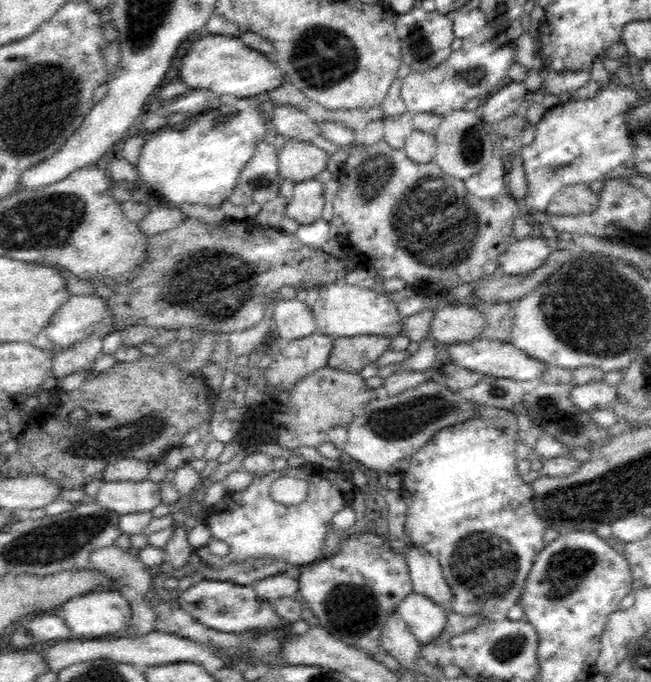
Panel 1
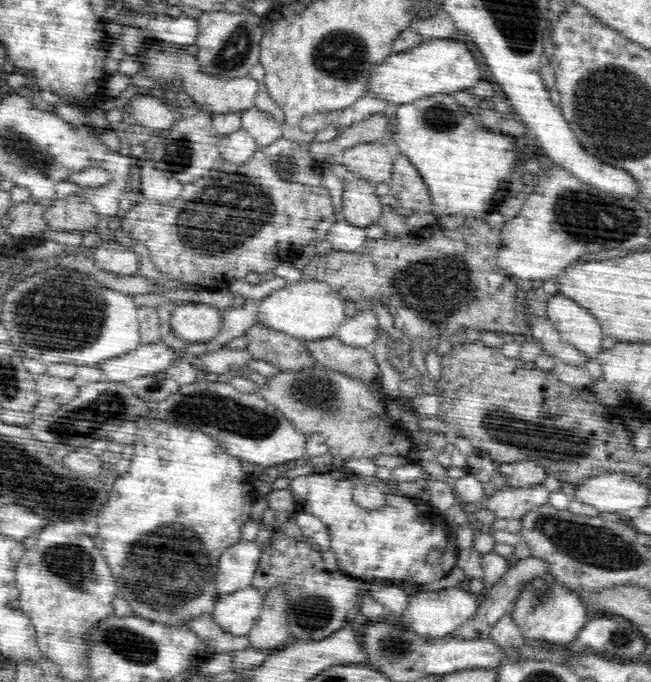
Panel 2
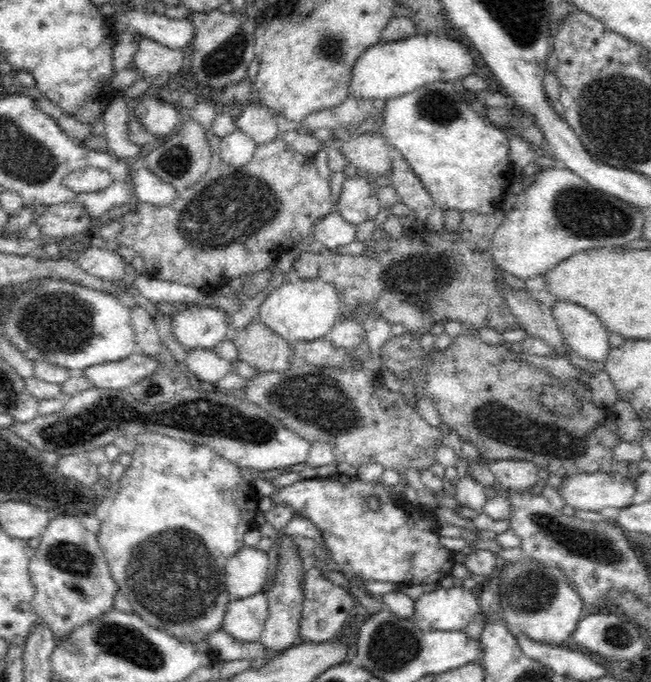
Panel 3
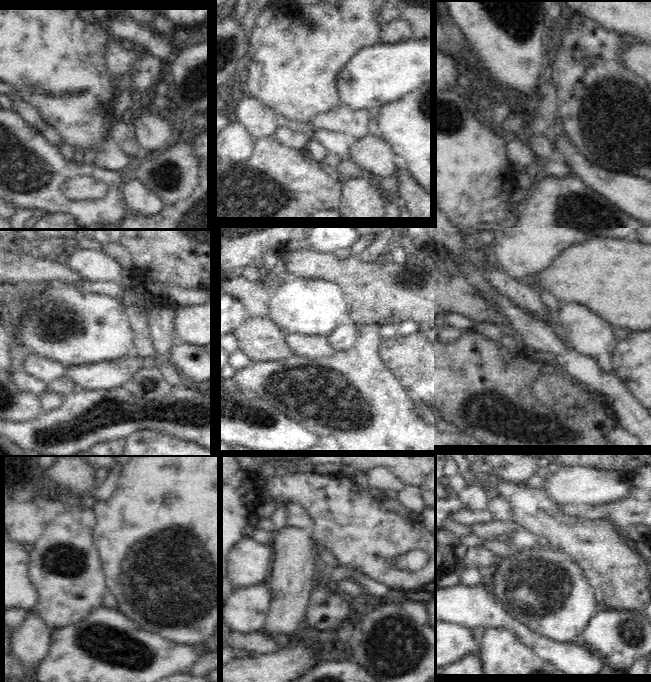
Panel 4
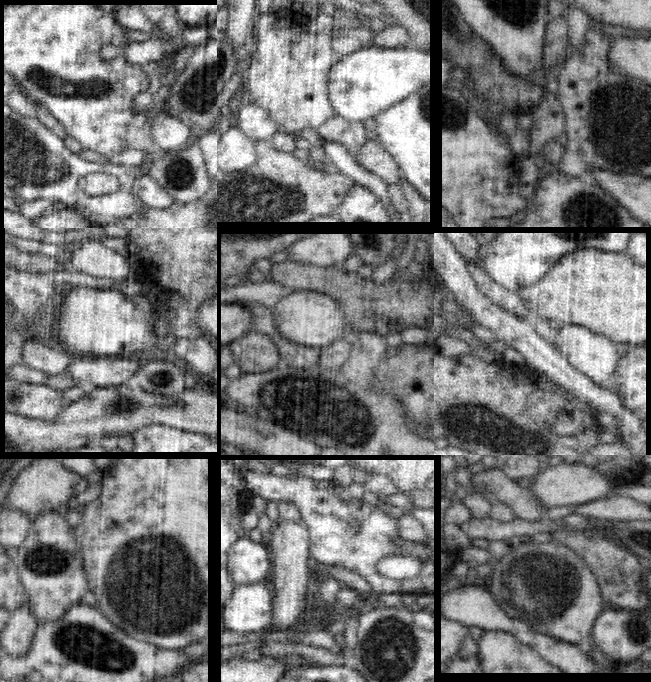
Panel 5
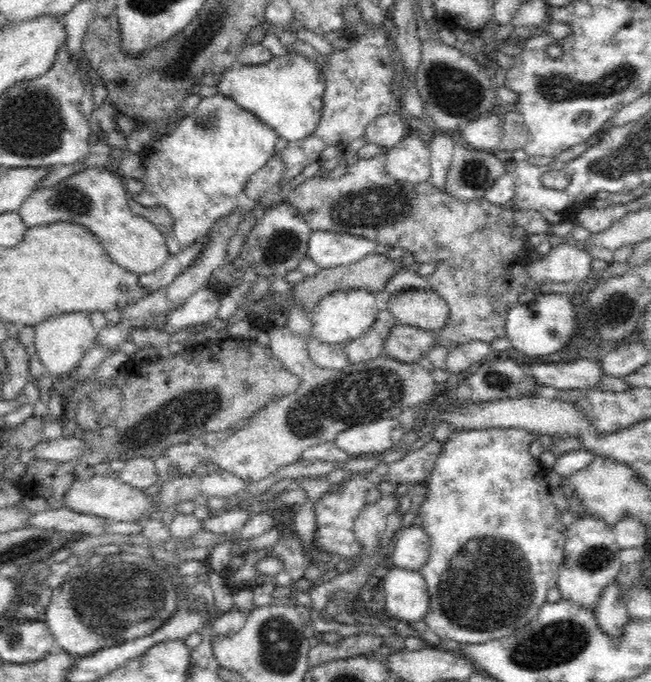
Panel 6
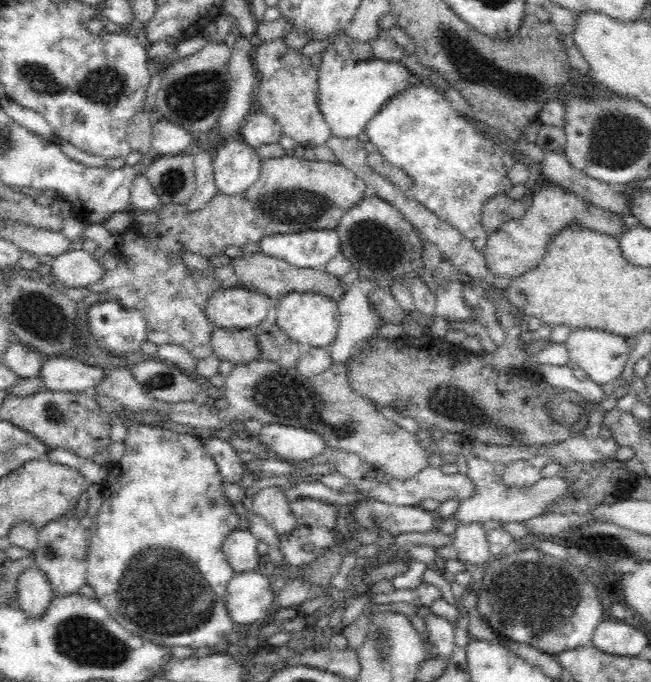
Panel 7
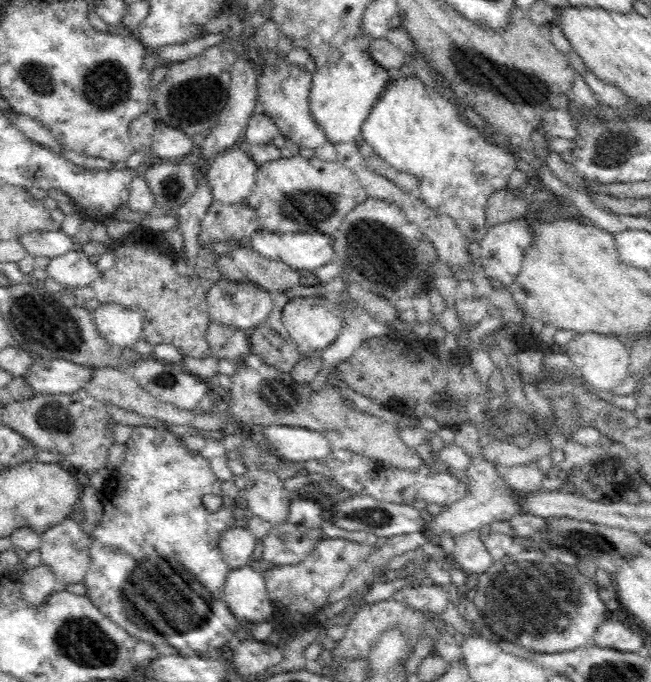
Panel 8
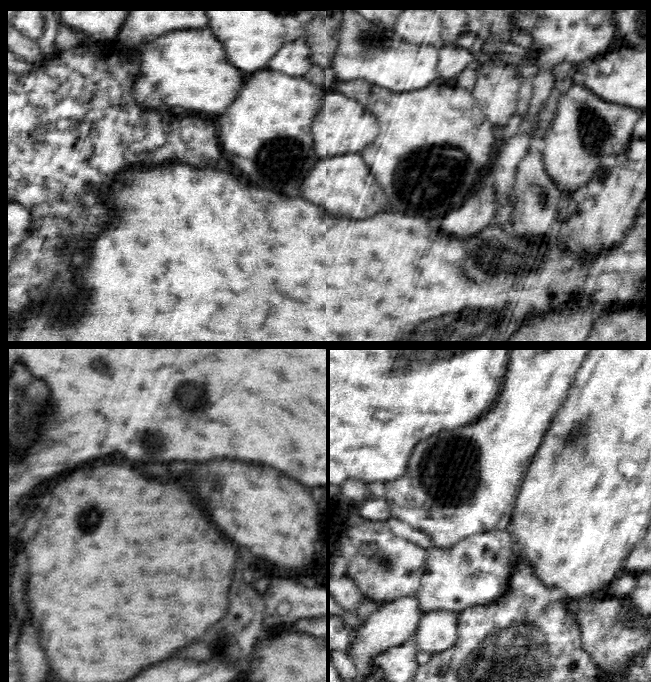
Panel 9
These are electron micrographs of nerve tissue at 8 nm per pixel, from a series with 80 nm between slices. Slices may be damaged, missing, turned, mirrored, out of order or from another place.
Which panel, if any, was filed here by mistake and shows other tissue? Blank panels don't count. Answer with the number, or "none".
9

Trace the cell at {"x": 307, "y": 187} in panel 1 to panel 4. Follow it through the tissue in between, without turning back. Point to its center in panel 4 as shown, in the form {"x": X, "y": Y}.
{"x": 362, "y": 208}

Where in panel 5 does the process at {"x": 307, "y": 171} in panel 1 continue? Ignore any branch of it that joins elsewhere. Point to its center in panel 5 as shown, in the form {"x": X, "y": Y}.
{"x": 373, "y": 157}

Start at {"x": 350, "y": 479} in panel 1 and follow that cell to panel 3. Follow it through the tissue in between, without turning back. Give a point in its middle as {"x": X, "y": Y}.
{"x": 396, "y": 543}

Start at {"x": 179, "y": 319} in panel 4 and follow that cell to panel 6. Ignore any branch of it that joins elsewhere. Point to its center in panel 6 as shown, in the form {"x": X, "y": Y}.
{"x": 426, "y": 310}

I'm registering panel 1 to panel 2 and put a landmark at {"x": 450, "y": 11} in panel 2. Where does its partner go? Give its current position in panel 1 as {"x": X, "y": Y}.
{"x": 216, "y": 11}

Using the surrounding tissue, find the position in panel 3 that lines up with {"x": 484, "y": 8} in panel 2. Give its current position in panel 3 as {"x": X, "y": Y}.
{"x": 484, "y": 2}

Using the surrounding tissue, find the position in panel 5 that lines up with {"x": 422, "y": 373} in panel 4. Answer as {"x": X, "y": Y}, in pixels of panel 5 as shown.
{"x": 422, "y": 384}

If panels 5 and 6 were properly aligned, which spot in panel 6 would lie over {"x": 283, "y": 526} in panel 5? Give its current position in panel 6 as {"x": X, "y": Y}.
{"x": 377, "y": 516}

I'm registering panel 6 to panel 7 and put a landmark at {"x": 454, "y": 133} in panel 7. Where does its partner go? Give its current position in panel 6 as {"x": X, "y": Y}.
{"x": 196, "y": 138}

